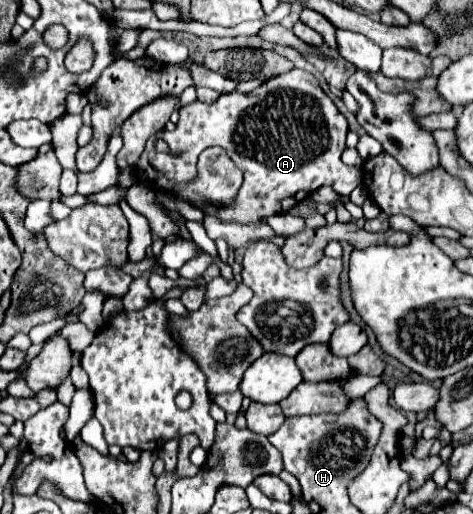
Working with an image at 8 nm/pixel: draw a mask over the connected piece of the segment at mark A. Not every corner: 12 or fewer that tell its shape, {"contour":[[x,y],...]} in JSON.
{"contour":[[310,72],[180,110],[142,178],[192,180],[222,146],[244,172],[224,220],[260,222],[320,186],[350,196],[348,122]]}

